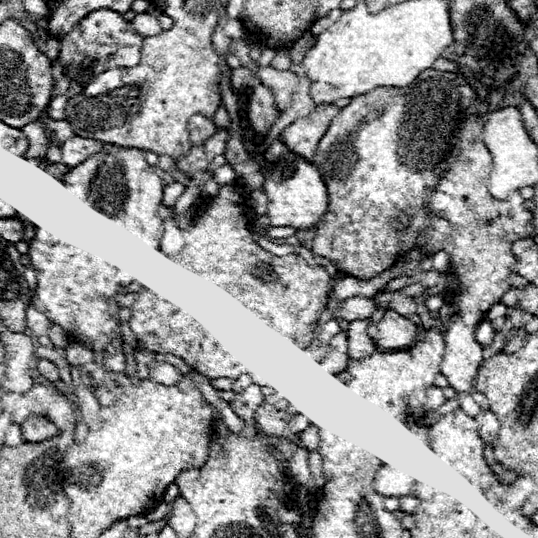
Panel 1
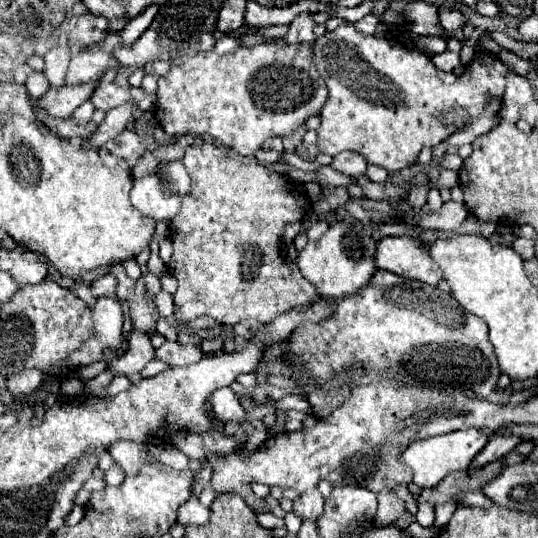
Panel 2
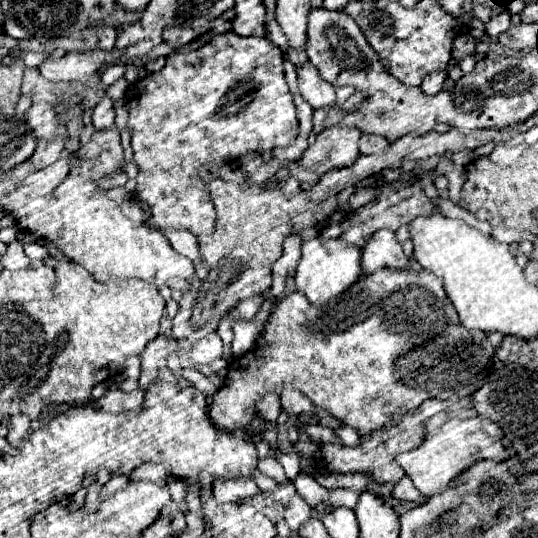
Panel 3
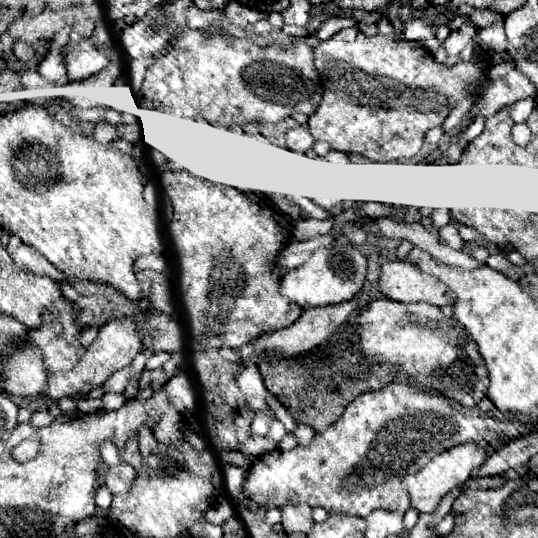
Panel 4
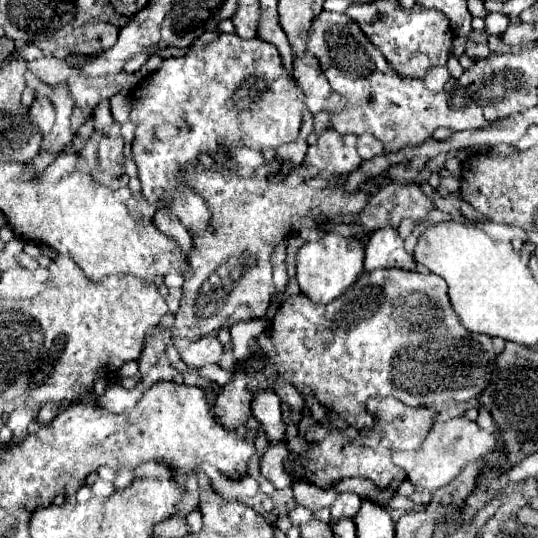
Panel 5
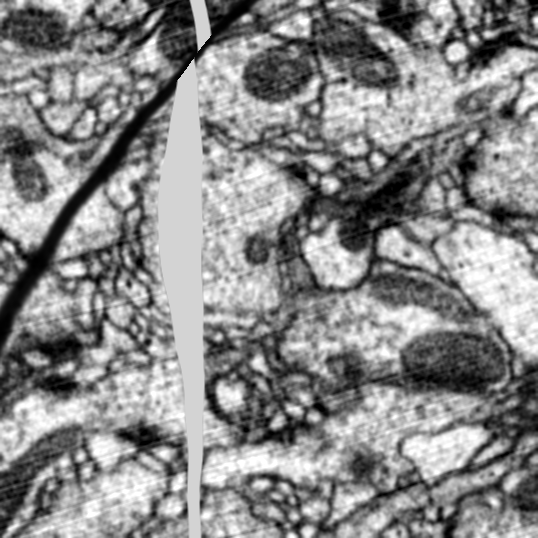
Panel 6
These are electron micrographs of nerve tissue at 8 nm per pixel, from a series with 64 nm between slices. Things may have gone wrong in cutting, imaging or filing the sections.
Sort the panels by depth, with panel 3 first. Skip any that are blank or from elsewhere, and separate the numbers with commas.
3, 5, 1, 6, 2, 4

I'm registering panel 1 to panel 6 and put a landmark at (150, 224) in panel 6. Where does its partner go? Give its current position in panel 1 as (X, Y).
(195, 356)

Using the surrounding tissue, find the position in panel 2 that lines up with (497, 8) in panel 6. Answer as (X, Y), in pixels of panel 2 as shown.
(481, 18)

